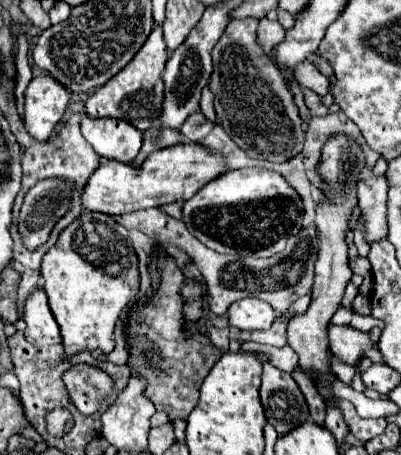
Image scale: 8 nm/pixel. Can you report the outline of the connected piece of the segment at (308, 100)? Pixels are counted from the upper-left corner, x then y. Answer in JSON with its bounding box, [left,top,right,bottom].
[305,89,329,117]

